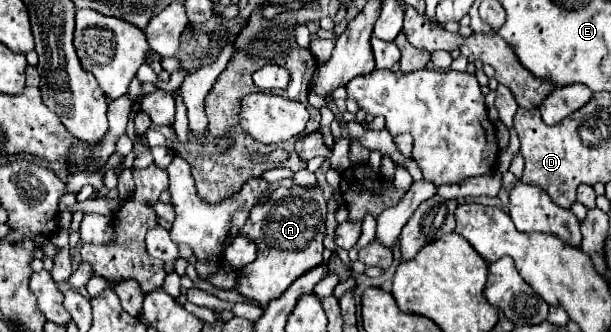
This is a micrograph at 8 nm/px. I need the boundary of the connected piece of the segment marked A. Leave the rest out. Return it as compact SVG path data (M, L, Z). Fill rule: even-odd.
M294 184L290 190L280 186L266 204L256 204L250 210L250 216L240 234L258 246L258 256L254 262L236 270L236 286L232 290L240 292L248 300L254 300L260 308L266 308L270 300L280 298L298 276L322 262L326 214L328 206L320 186L302 188Z

